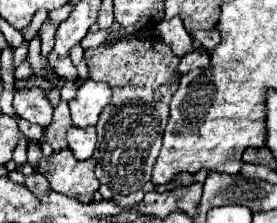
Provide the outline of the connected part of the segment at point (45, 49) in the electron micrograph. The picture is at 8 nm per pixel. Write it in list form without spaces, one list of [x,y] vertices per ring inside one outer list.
[[[46,20],[40,28],[40,40],[42,40],[42,56],[48,56],[52,46],[54,46],[54,36],[56,36],[56,28],[58,24],[54,24],[52,20]]]

